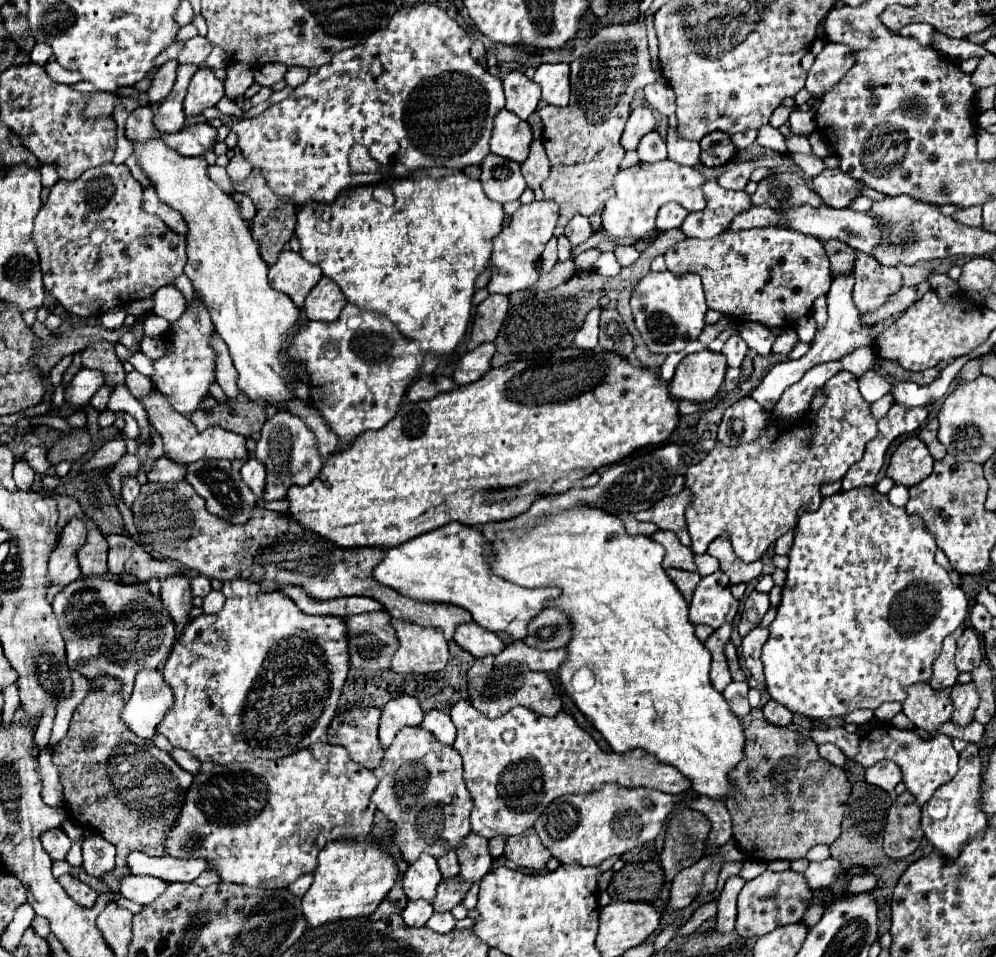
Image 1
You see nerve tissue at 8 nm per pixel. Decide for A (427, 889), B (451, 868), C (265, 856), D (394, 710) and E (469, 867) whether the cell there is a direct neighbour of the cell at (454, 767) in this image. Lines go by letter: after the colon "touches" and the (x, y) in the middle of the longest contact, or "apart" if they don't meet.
A: touches (423, 854)
B: touches (445, 853)
C: touches (375, 789)
D: touches (398, 732)
E: touches (463, 840)

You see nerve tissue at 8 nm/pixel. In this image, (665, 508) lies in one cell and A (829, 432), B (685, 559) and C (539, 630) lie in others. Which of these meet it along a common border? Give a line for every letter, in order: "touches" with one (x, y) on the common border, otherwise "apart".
A: touches (684, 515)
B: touches (675, 535)
C: apart

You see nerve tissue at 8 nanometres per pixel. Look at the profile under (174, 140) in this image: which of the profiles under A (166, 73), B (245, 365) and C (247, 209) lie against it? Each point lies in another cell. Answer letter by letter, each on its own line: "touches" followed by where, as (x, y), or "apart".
A: apart
B: touches (177, 151)
C: apart

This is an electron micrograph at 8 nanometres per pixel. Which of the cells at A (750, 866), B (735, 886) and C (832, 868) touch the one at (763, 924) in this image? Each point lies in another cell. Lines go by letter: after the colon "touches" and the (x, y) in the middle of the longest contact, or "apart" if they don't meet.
A: touches (755, 876)
B: touches (736, 906)
C: touches (807, 882)

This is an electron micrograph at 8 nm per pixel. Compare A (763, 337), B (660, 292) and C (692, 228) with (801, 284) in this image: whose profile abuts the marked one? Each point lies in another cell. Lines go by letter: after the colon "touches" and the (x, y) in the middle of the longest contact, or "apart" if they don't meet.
A: touches (754, 321)
B: touches (700, 280)
C: touches (706, 238)

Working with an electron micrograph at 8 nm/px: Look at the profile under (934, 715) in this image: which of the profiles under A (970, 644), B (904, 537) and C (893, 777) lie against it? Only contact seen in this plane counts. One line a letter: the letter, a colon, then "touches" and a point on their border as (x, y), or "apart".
A: apart
B: touches (912, 685)
C: apart

